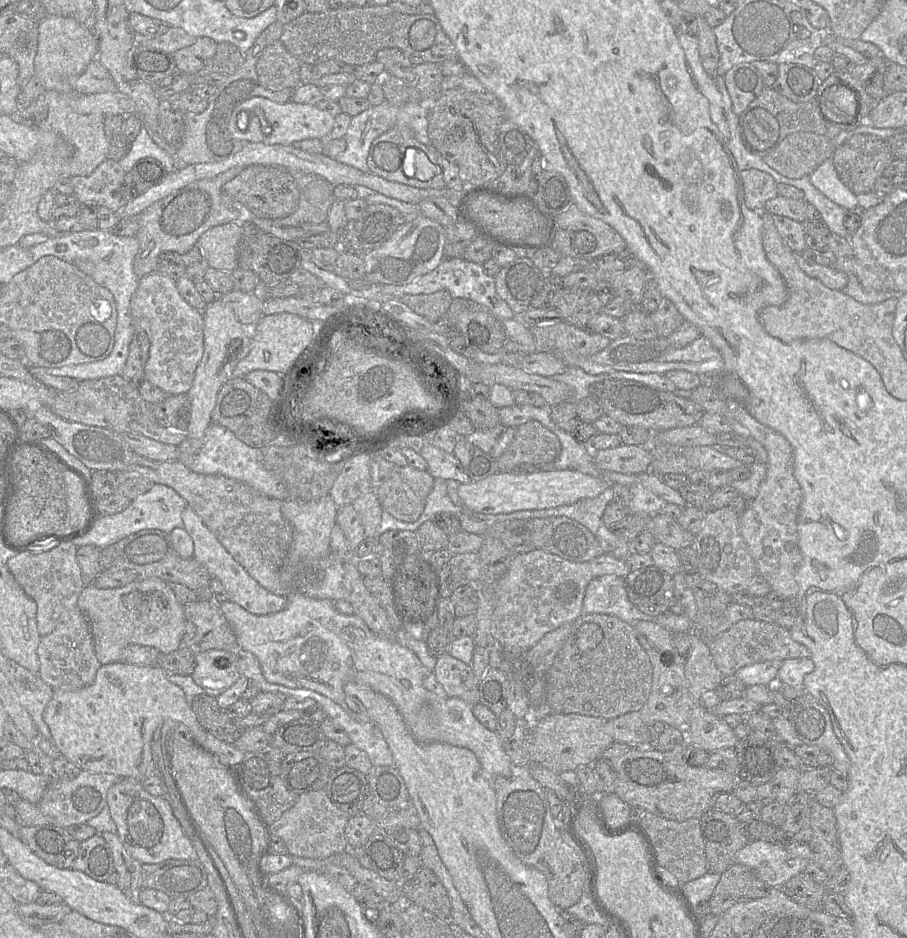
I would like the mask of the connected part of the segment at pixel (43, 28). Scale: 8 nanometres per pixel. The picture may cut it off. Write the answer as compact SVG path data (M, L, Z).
M46 15L38 23L38 44L34 58L34 75L43 83L46 90L55 90L59 92L72 92L69 84L69 78L82 74L89 63L97 58L98 40L91 29L86 27L74 16L54 16Z

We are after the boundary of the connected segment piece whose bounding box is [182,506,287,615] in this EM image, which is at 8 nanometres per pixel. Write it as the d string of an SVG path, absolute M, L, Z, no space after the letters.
M187 506L184 509L182 520L183 529L191 536L194 543L193 558L207 569L212 578L218 578L221 581L228 600L235 602L254 615L268 615L285 609L287 605L286 597L272 594L252 578L244 567L235 561L192 507Z

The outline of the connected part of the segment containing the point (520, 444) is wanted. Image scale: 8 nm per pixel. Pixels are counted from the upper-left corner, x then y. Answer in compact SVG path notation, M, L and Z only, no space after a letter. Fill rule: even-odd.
M530 419L518 426L509 447L497 458L498 472L511 472L521 465L543 466L560 454L557 436L539 421Z

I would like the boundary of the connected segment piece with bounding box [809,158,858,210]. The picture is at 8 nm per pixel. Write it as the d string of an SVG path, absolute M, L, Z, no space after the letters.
M832 158L826 159L810 175L810 182L822 194L844 209L858 206L857 195L840 179Z

